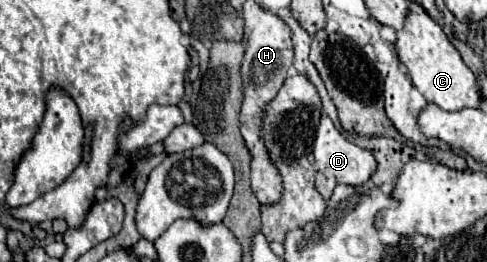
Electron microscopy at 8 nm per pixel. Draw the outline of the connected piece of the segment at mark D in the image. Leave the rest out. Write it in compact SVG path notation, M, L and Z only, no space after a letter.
M325 115L321 117L321 123L317 127L317 137L315 137L315 147L313 147L313 155L315 155L315 185L317 191L329 199L331 191L335 189L335 185L343 183L343 185L363 185L369 181L371 173L375 171L375 157L369 151L363 151L361 147L357 147L355 143L351 143L341 131L337 131L337 127L333 125L333 121Z

